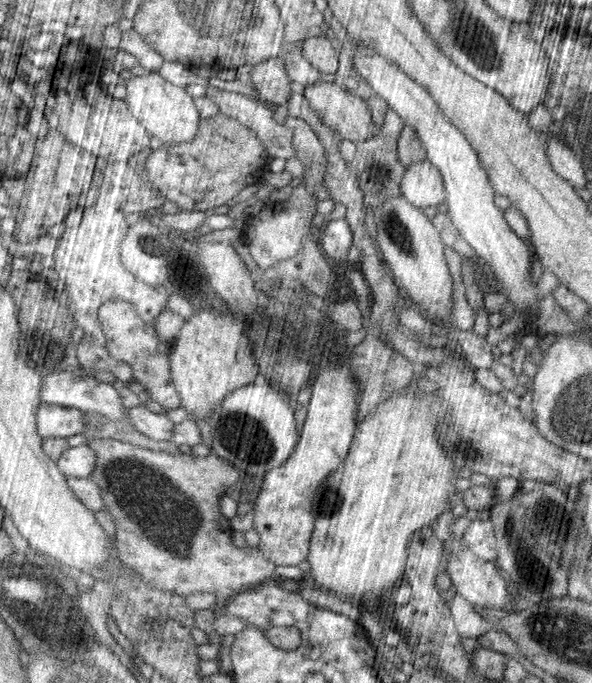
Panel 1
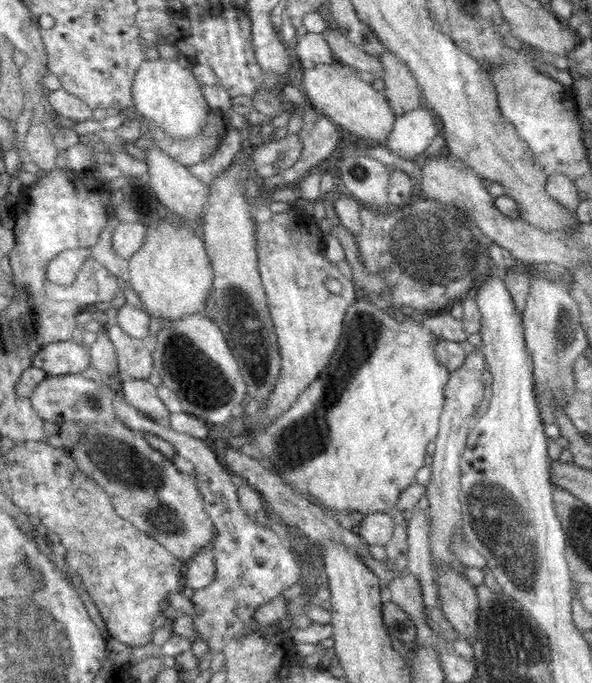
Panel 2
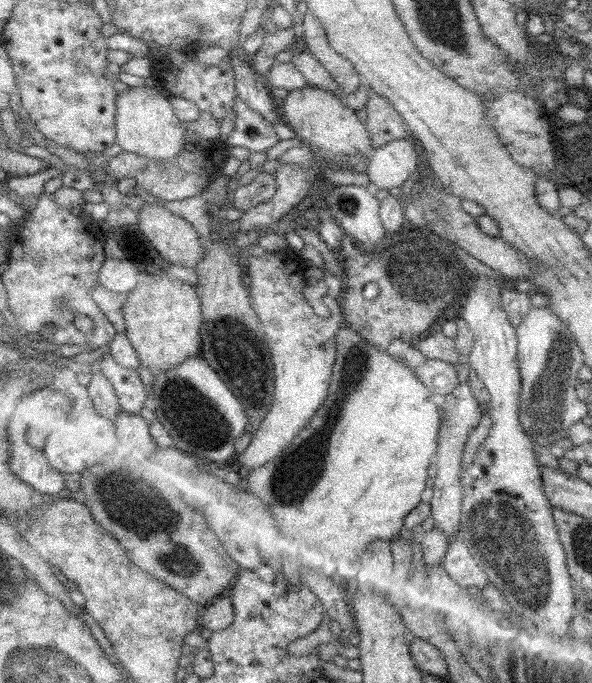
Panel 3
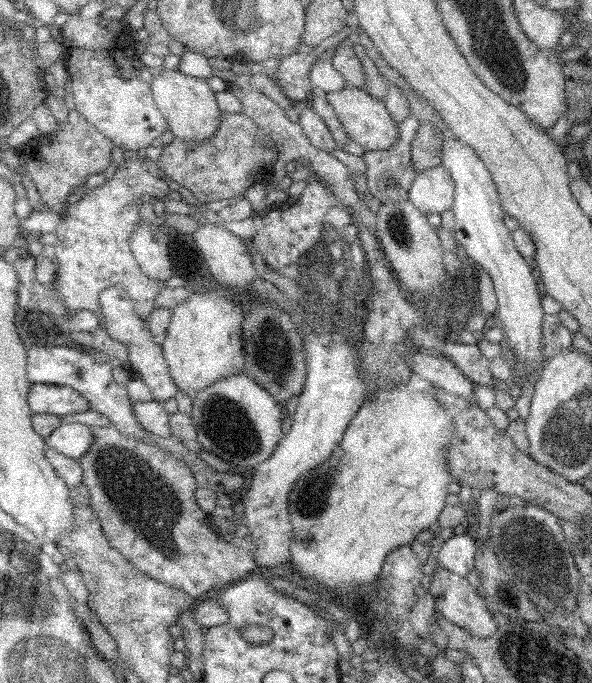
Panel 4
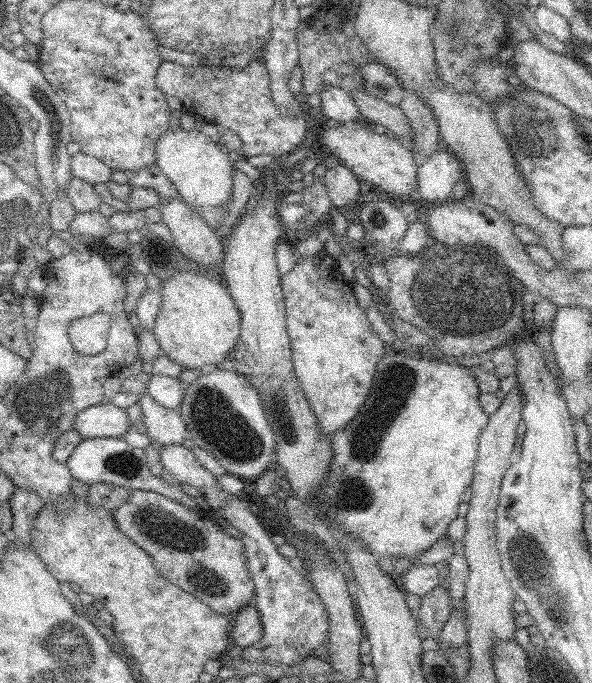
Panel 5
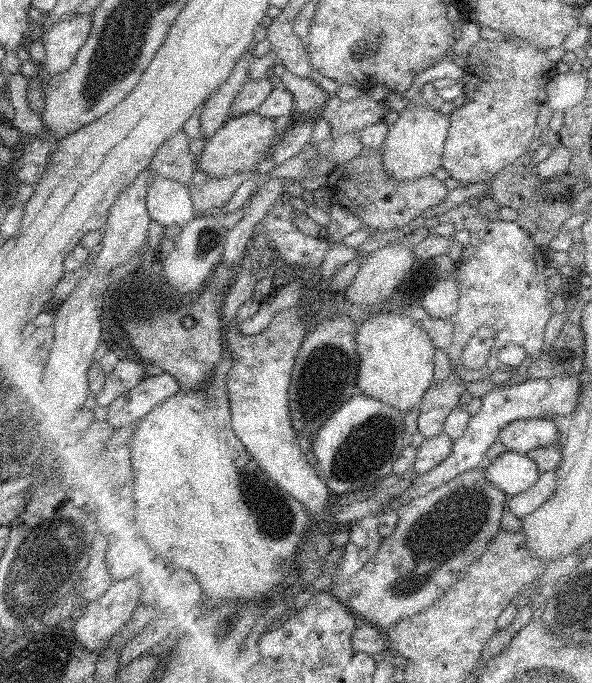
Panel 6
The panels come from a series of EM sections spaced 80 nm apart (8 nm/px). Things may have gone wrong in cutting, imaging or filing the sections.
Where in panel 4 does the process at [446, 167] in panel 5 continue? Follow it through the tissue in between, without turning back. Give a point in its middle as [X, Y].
[433, 193]

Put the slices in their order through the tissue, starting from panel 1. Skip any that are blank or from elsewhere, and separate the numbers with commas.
1, 4, 6, 3, 2, 5

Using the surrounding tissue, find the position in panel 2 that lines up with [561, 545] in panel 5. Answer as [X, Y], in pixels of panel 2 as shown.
[524, 500]

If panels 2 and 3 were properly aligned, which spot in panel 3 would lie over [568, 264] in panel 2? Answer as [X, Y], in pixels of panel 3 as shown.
[558, 281]

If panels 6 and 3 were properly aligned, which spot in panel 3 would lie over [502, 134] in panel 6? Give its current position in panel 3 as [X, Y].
[56, 105]

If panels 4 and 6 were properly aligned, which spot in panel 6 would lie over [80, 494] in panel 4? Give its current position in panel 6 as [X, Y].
[508, 528]

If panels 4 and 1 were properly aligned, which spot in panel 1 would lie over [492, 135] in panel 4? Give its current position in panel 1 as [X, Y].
[477, 119]

